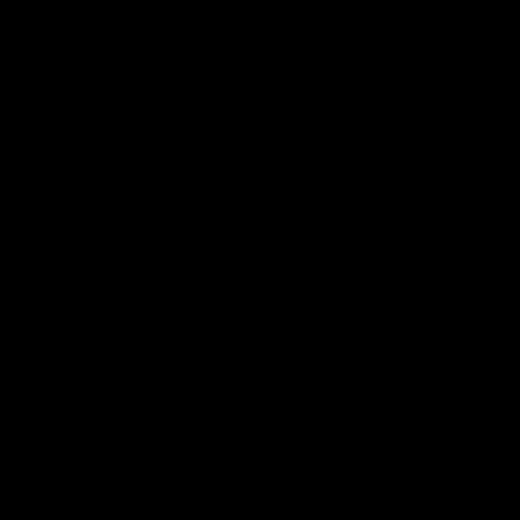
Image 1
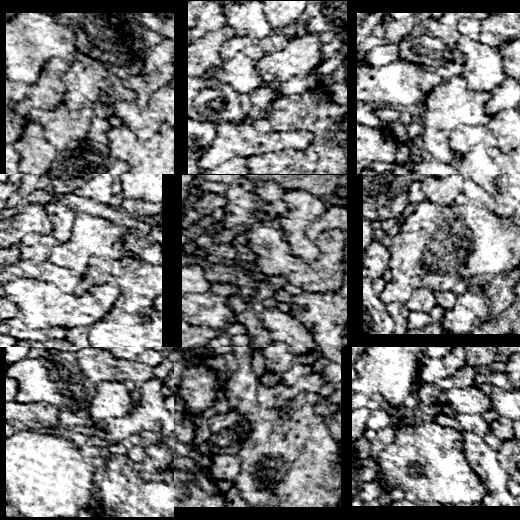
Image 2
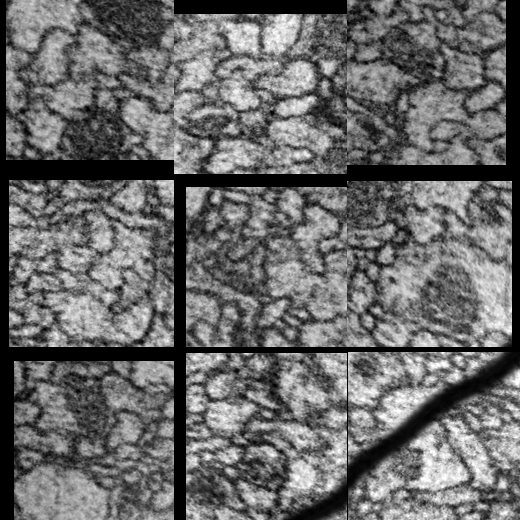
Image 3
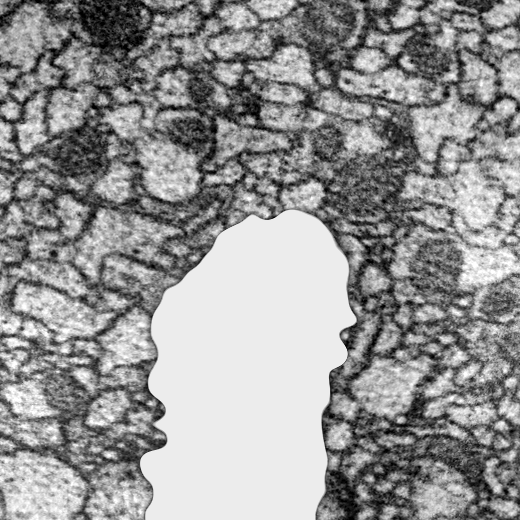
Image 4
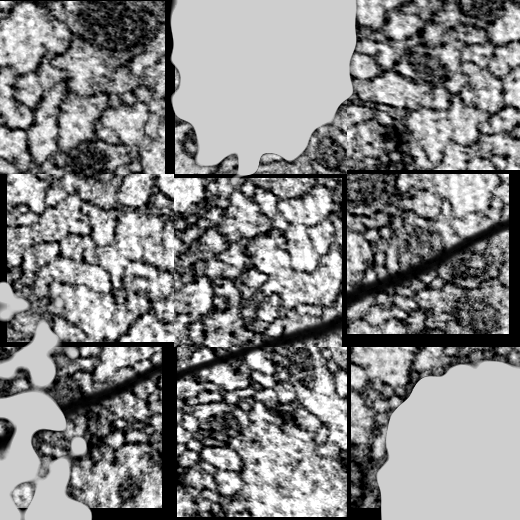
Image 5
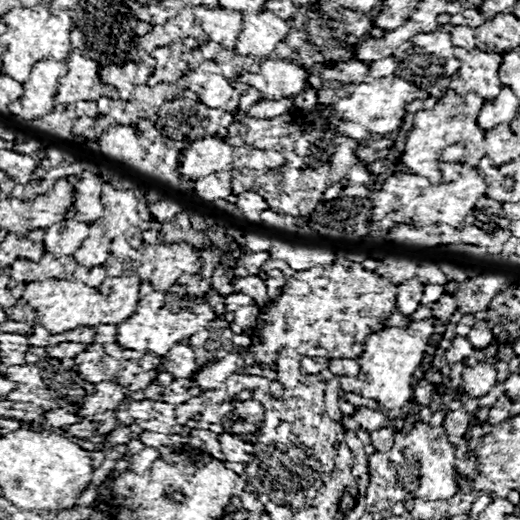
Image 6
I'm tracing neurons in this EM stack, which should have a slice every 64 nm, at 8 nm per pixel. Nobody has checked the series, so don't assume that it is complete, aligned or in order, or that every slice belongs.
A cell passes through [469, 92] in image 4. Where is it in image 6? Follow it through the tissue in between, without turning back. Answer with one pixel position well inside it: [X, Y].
[480, 72]

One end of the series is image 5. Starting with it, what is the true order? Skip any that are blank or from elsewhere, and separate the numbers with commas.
5, 4, 2, 3, 6

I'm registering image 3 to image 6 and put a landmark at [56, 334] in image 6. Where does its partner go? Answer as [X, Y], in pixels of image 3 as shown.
[75, 341]

